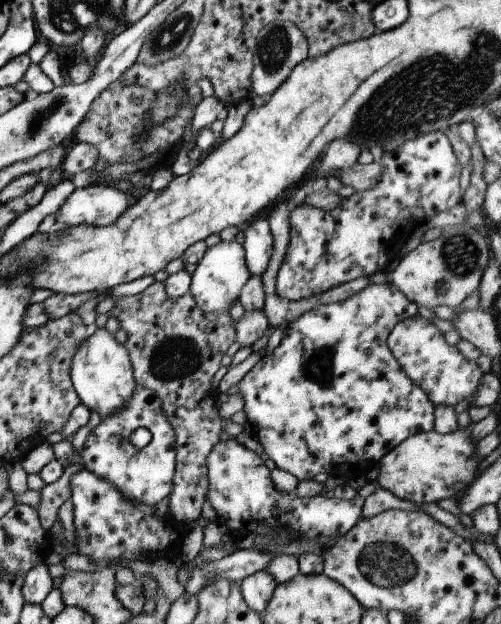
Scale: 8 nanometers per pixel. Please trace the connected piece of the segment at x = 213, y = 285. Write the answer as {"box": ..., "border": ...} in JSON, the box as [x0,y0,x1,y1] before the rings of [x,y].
{"box":[189,240,251,313],"border":[[[222,240],[218,245],[209,247],[191,275],[189,292],[195,299],[195,304],[204,313],[228,312],[232,304],[239,299],[242,288],[251,276],[248,271],[242,242]]]}

